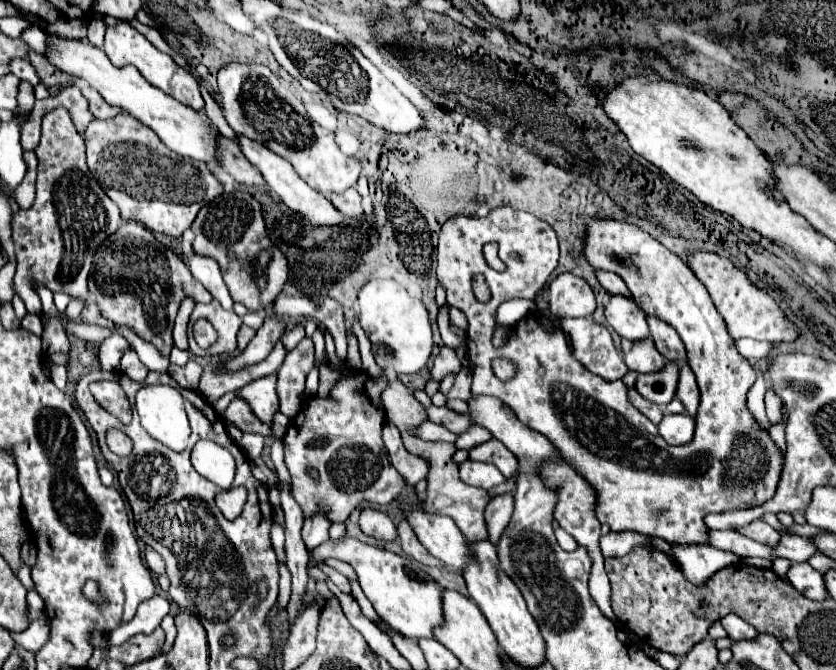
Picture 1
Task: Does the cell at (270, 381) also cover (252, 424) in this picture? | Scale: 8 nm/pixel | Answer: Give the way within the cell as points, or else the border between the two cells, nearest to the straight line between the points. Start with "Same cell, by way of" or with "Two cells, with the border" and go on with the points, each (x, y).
Two cells, with the border (221, 415), (230, 405), (230, 402), (234, 398), (239, 397), (239, 399), (246, 400), (247, 405), (250, 405), (251, 411), (264, 424), (270, 425)

